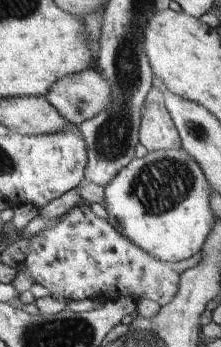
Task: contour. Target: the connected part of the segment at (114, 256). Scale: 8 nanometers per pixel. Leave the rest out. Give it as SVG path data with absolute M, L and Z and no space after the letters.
M79 204L30 239L30 249L22 268L51 295L68 301L105 300L125 295L135 300L151 299L162 307L175 296L183 272L193 268L201 259L200 252L178 263L156 259L119 234L107 219L96 217L91 207Z

